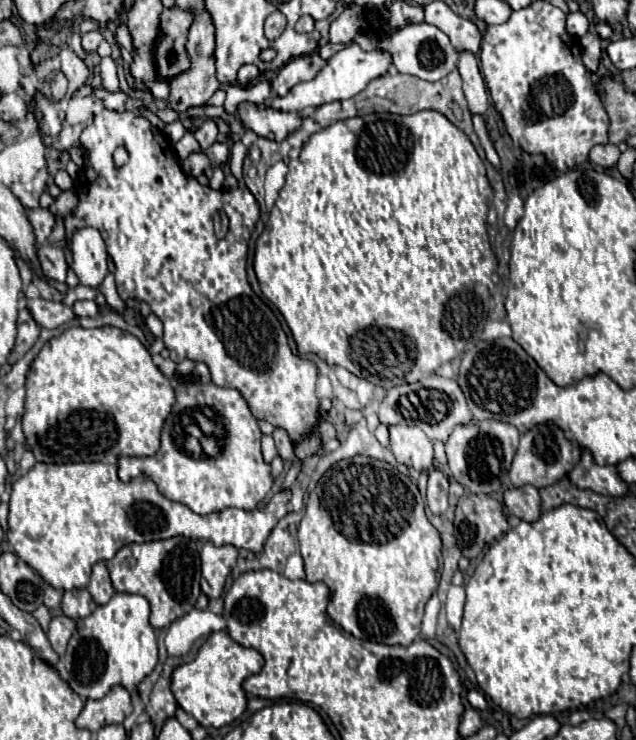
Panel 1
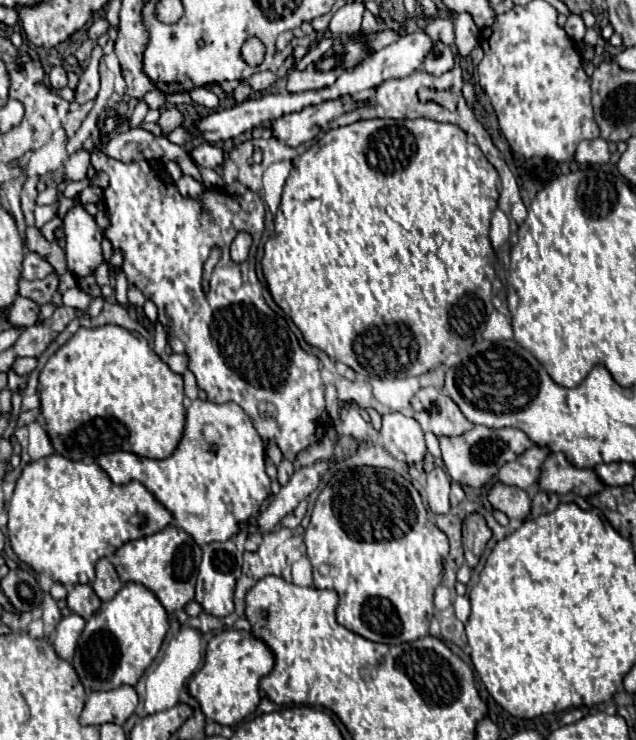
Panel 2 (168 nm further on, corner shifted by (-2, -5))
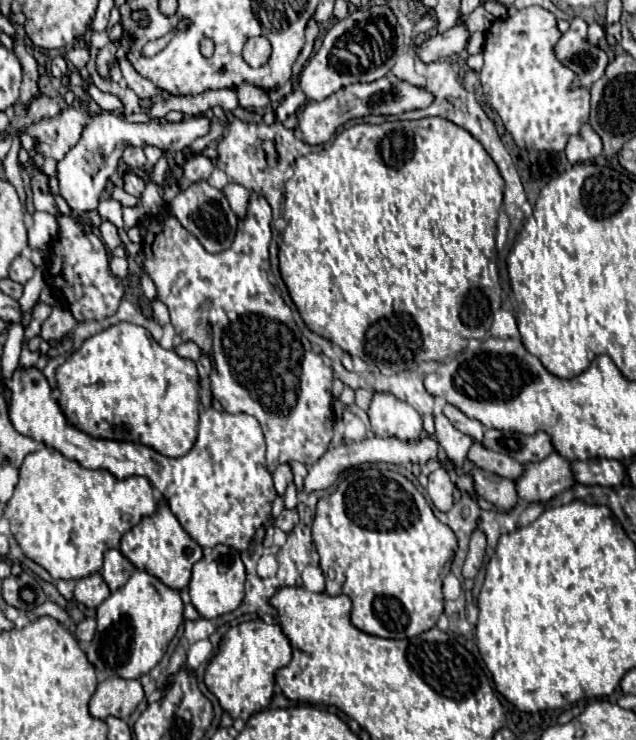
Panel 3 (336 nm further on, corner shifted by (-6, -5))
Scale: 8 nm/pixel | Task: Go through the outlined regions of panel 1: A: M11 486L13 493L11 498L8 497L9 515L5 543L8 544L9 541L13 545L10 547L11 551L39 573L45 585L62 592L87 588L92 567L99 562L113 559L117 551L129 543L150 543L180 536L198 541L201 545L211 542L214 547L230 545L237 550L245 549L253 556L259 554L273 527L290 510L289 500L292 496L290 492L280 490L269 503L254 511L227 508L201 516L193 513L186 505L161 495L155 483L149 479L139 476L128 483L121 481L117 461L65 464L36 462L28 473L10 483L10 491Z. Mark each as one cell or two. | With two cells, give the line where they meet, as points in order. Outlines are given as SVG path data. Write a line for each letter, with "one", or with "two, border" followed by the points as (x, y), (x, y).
A: one

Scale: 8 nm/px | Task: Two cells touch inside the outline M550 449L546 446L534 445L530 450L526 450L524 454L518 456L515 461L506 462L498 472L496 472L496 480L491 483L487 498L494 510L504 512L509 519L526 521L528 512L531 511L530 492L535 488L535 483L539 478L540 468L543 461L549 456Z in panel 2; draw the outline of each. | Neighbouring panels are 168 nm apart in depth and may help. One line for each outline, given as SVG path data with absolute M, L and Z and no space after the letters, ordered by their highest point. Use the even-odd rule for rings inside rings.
M534 445L533 448L518 456L515 461L503 464L496 472L496 480L526 491L533 490L539 478L541 465L549 453L550 449L546 446Z
M498 480L491 483L487 498L494 510L504 512L512 520L526 521L531 511L529 491L502 484Z

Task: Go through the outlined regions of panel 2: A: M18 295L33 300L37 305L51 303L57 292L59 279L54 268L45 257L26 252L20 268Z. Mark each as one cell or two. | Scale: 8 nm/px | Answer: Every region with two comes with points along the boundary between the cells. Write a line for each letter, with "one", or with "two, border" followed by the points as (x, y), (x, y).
A: two, border (53, 273), (51, 272), (45, 277), (38, 279), (21, 278)

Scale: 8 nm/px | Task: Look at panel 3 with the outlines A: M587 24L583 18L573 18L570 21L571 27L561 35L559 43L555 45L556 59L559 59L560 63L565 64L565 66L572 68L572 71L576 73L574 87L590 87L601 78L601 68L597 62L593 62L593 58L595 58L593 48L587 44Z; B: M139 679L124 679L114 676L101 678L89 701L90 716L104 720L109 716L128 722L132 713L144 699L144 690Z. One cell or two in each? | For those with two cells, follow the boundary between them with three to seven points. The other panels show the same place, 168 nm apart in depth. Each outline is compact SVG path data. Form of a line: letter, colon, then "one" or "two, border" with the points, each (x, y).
A: one
B: one

